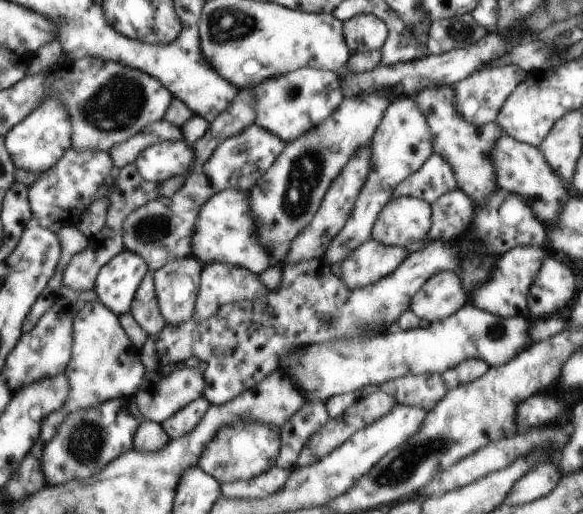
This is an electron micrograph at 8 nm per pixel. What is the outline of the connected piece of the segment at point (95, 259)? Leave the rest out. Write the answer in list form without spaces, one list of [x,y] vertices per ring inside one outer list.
[[[89,251],[75,255],[64,274],[65,287],[73,288],[77,292],[91,290],[96,286],[96,277],[99,276],[99,268],[111,260],[113,254],[98,254]]]

